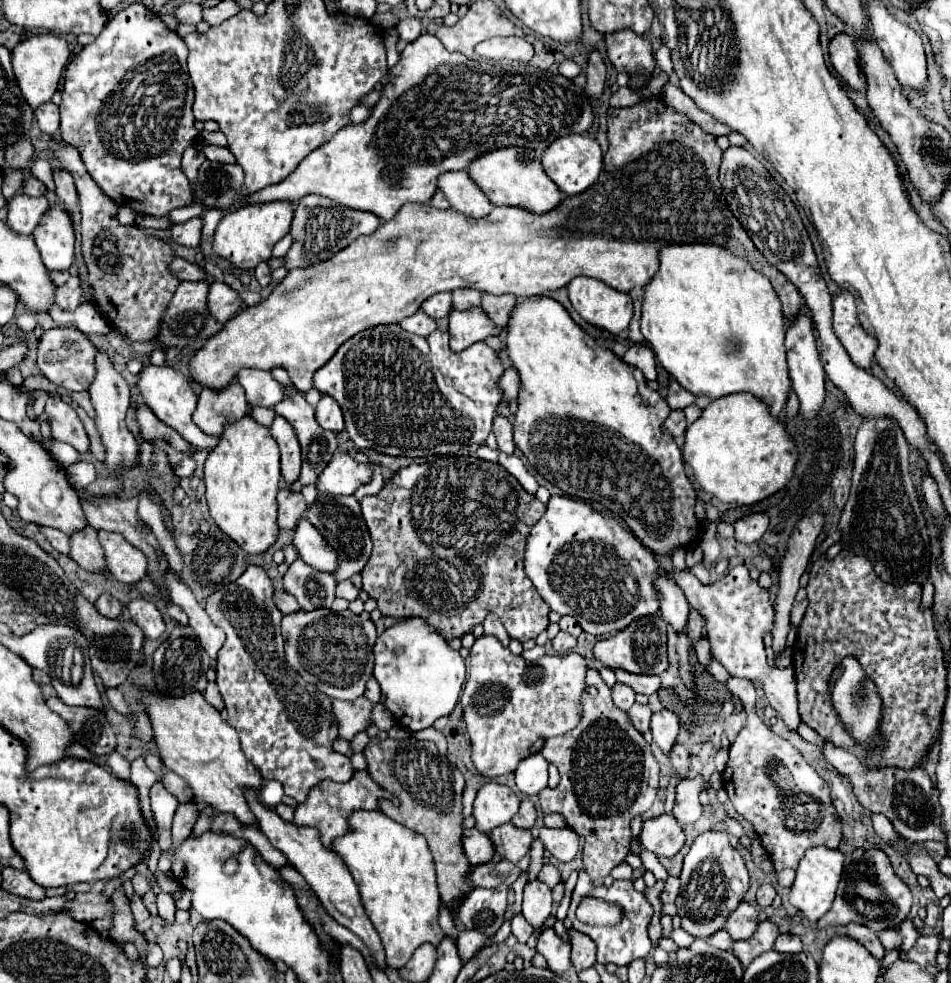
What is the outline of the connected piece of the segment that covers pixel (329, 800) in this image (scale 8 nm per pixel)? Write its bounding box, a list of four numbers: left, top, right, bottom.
[295,770,395,848]

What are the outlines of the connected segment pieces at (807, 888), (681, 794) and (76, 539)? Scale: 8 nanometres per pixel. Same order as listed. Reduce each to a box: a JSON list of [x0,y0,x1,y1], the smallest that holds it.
[[791,846,845,924],[673,771,723,824],[69,526,107,572]]

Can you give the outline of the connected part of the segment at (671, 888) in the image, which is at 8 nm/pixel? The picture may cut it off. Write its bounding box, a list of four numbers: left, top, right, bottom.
[661,876,681,904]

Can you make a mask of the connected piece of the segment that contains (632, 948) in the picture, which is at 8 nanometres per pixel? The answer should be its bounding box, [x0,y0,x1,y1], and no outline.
[567,870,653,966]

